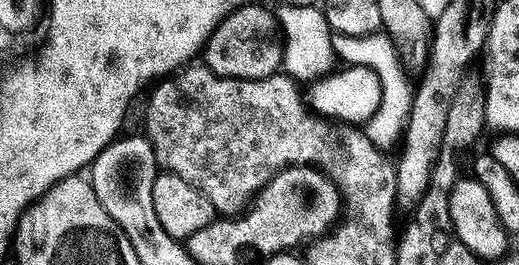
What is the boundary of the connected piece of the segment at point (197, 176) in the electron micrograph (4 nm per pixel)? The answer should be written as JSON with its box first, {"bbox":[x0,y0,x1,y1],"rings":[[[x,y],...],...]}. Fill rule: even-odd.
{"bbox":[146,66,398,213],"rings":[[[193,66],[185,67],[183,70],[169,75],[167,78],[161,79],[159,83],[155,85],[157,88],[153,90],[152,97],[148,100],[148,129],[146,129],[146,135],[152,142],[152,149],[156,155],[157,165],[159,165],[161,169],[178,175],[186,182],[192,184],[193,187],[210,200],[217,213],[239,213],[241,209],[255,197],[261,188],[265,188],[283,168],[289,166],[315,166],[319,168],[329,180],[336,181],[341,193],[343,193],[346,200],[348,200],[348,204],[356,210],[360,209],[360,192],[372,192],[372,196],[376,196],[376,192],[380,192],[380,208],[388,208],[388,196],[398,196],[396,190],[396,170],[393,161],[388,161],[387,158],[384,157],[387,155],[385,155],[381,149],[376,148],[374,142],[370,142],[368,135],[361,131],[359,127],[343,126],[334,122],[327,122],[325,119],[314,115],[310,111],[305,97],[303,95],[300,97],[301,85],[293,80],[291,76],[287,74],[277,74],[275,76],[267,76],[261,80],[235,80],[229,76],[214,74],[207,66],[199,66],[200,68],[192,67]]]}

